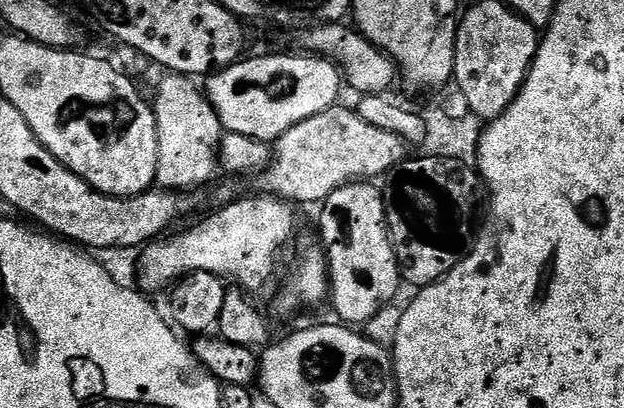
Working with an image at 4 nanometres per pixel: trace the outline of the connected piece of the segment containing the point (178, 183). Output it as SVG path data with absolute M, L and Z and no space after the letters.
M172 72L164 75L166 78L157 86L157 99L152 99L153 115L157 121L159 136L159 164L157 165L158 187L178 192L188 191L188 186L205 186L216 174L219 174L219 151L223 131L221 121L215 108L206 98L204 89L196 86L192 77Z

